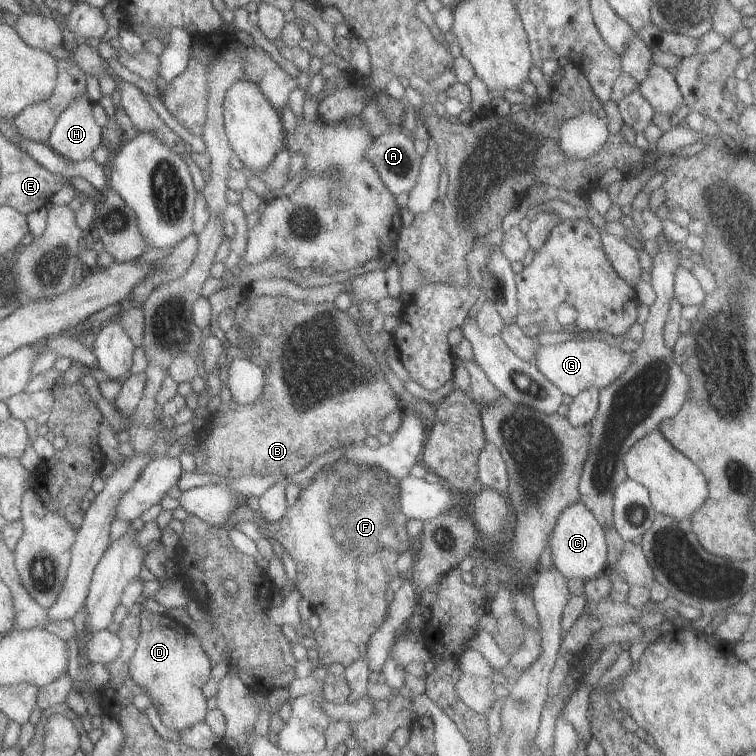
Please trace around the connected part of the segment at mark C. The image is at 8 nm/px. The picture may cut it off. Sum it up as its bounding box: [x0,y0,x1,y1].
[547,501,607,582]

